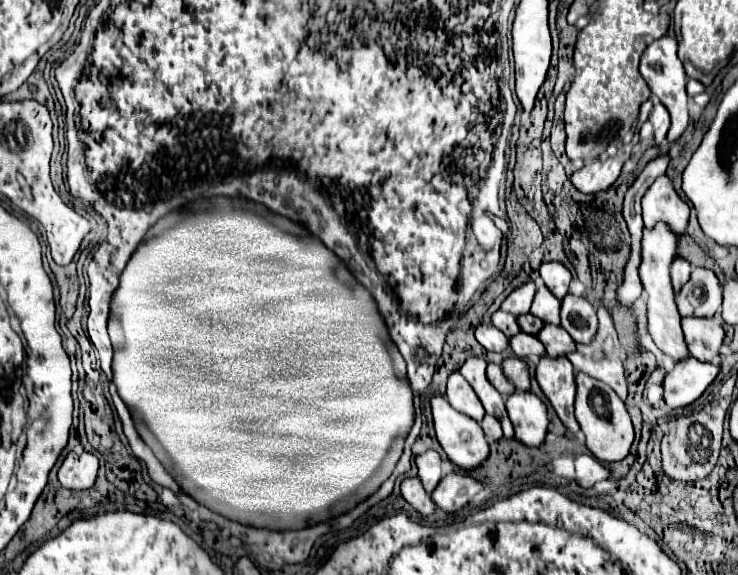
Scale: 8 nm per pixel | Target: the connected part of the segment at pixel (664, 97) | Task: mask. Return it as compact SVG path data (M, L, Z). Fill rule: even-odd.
M662 36L662 38L652 42L644 50L642 60L640 60L640 74L644 76L644 80L650 86L652 94L658 96L658 100L670 112L670 118L672 118L672 126L668 130L668 140L670 142L676 142L682 136L682 132L688 128L688 122L690 122L690 116L688 116L688 94L686 94L686 74L684 74L684 66L682 66L682 62L680 62L676 52L678 52L676 38Z

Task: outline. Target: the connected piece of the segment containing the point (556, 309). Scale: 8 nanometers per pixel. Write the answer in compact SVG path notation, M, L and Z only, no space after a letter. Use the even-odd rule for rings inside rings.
M542 282L538 284L530 312L532 312L532 316L538 316L544 322L560 324L560 300L554 298L552 292Z

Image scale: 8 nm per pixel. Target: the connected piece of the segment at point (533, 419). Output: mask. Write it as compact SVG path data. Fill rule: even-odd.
M516 390L506 400L508 416L514 424L514 434L528 446L540 446L548 428L546 404L534 392Z

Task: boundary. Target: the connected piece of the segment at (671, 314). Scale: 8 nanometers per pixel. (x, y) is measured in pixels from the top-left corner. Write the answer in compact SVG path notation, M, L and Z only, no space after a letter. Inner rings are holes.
M658 222L654 228L644 230L644 238L642 238L642 264L640 264L640 278L644 284L644 290L648 292L648 332L654 340L654 344L666 354L670 356L674 362L684 360L686 356L690 356L684 336L682 336L682 328L680 328L680 314L674 302L674 288L670 282L670 266L676 258L676 250L678 250L678 234L666 224L666 222Z

